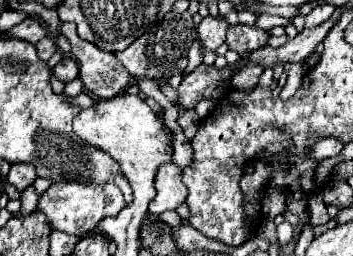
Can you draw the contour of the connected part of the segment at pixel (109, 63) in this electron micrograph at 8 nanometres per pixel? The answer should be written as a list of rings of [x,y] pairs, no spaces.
[[[59,22],[59,28],[71,44],[71,56],[79,62],[79,78],[85,92],[103,100],[123,92],[129,82],[129,72],[115,60],[115,56],[95,48],[95,44],[87,40],[81,40],[73,22]]]

